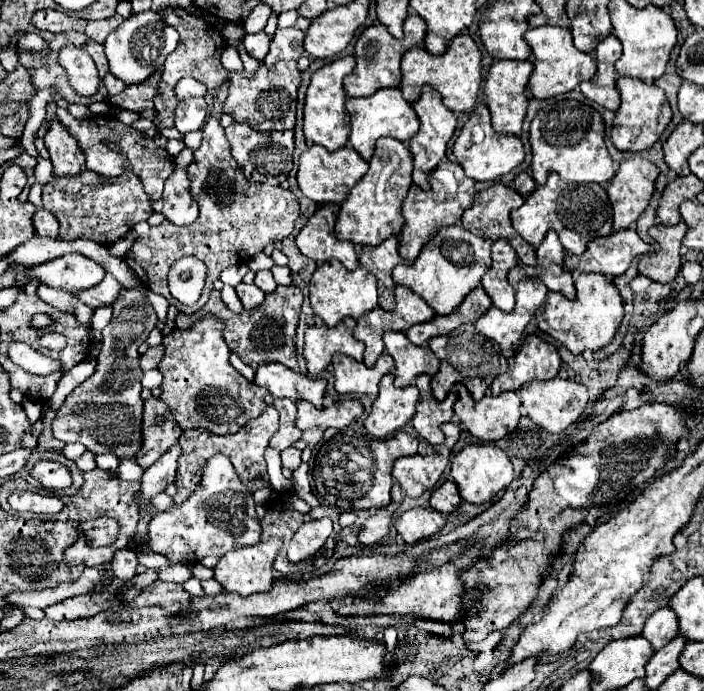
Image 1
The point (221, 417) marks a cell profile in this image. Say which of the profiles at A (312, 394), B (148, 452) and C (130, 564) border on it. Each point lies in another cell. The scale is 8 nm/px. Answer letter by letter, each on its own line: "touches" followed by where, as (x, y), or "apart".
A: touches (261, 386)
B: touches (171, 414)
C: apart

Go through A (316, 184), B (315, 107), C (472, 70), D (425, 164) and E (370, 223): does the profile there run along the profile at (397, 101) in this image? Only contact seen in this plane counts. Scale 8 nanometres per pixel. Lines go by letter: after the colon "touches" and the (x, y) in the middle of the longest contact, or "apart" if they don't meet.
A: touches (357, 152)
B: touches (349, 121)
C: touches (404, 97)
D: touches (418, 120)
E: touches (384, 137)

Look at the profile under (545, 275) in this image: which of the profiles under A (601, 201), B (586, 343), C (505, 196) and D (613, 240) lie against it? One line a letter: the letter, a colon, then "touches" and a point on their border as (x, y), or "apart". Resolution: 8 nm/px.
A: touches (558, 240)
B: touches (563, 294)
C: touches (530, 265)
D: touches (566, 269)

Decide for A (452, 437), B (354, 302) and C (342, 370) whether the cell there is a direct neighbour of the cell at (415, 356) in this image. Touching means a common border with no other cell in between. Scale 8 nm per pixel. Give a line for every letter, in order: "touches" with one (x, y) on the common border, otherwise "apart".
A: apart
B: apart
C: touches (392, 358)

